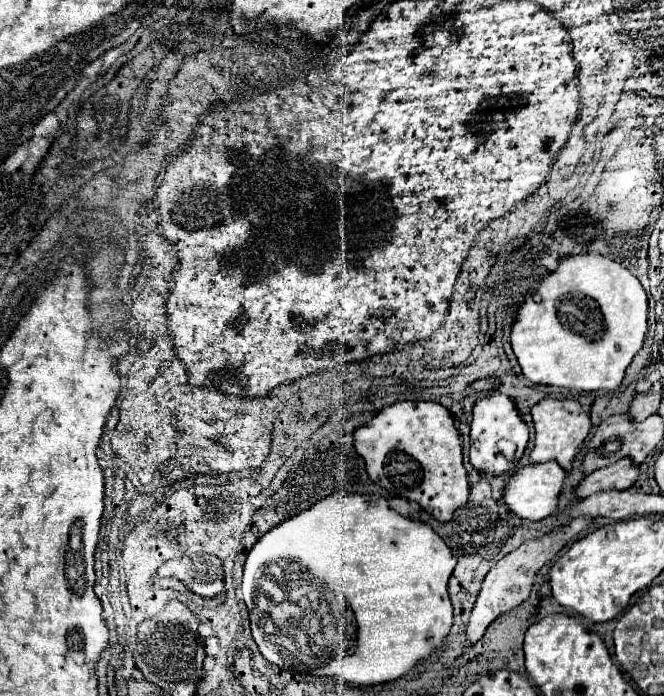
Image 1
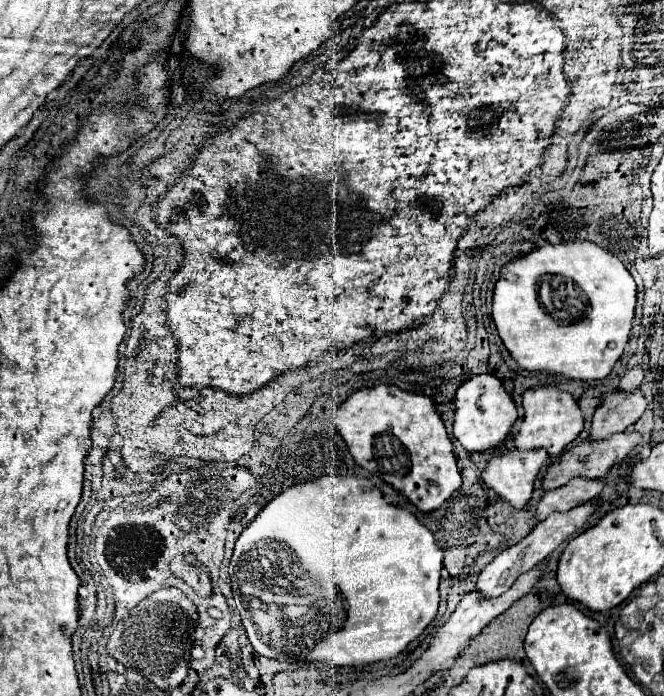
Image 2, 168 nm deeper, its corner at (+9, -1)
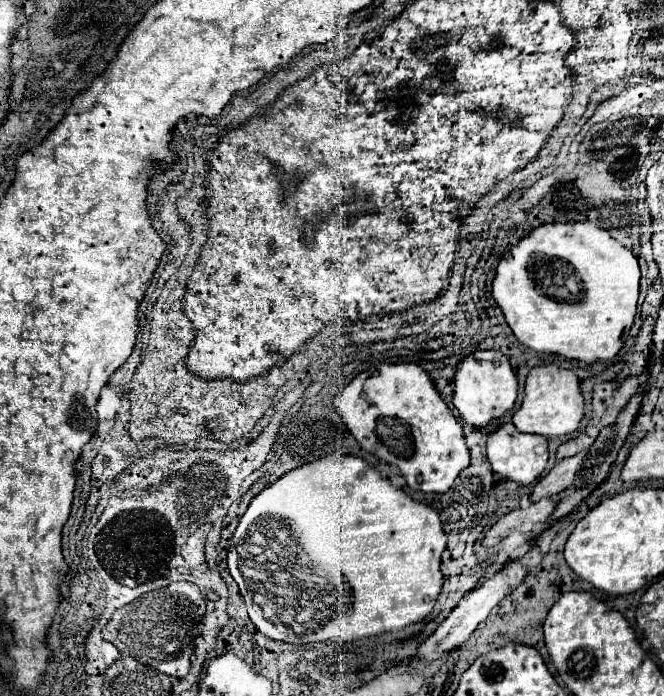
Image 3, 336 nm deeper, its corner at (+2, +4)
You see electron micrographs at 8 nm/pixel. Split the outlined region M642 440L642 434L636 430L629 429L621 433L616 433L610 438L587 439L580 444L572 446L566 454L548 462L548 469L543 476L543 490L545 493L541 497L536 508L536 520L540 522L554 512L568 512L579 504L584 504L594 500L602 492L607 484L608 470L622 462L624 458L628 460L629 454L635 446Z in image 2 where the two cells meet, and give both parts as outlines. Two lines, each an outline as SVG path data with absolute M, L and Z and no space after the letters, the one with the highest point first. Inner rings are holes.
M629 429L621 433L616 433L610 438L605 439L587 439L580 444L572 446L566 454L563 454L556 459L551 459L548 462L548 469L543 476L543 490L555 490L568 484L568 482L576 478L608 478L608 470L622 462L624 458L628 460L629 454L635 446L642 440L642 434L636 430Z
M576 478L555 490L545 491L536 508L536 520L540 522L554 512L568 512L579 504L594 500L602 492L607 479Z

